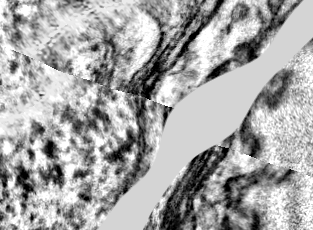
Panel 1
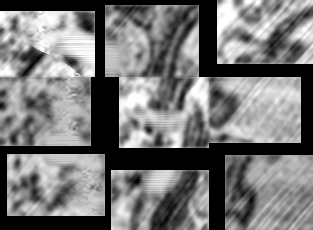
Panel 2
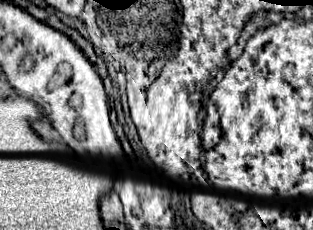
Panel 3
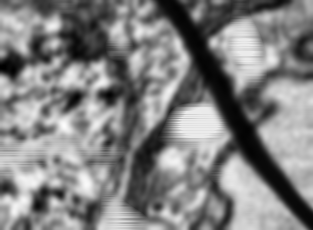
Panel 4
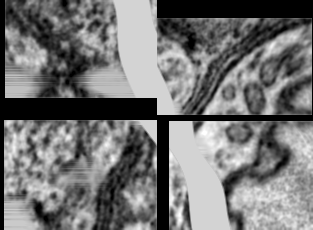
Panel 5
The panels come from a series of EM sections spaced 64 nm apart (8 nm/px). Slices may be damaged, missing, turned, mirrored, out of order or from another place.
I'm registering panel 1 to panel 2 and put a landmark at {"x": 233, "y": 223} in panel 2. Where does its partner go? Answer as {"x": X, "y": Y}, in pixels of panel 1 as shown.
{"x": 235, "y": 229}

